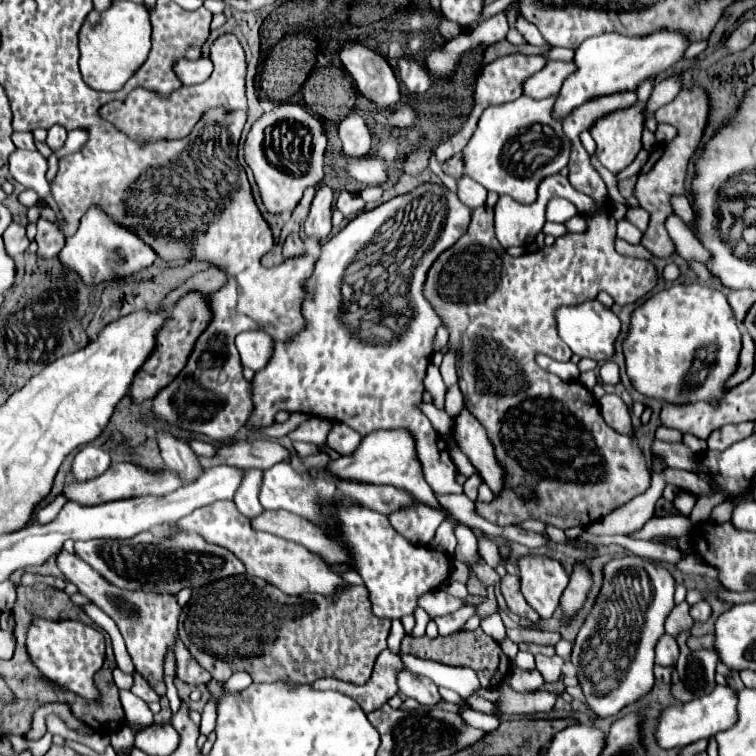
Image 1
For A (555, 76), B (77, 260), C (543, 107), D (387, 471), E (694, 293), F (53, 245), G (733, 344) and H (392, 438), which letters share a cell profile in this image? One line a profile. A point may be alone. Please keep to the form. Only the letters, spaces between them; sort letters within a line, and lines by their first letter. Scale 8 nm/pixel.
A
B
C
D H
E G
F

